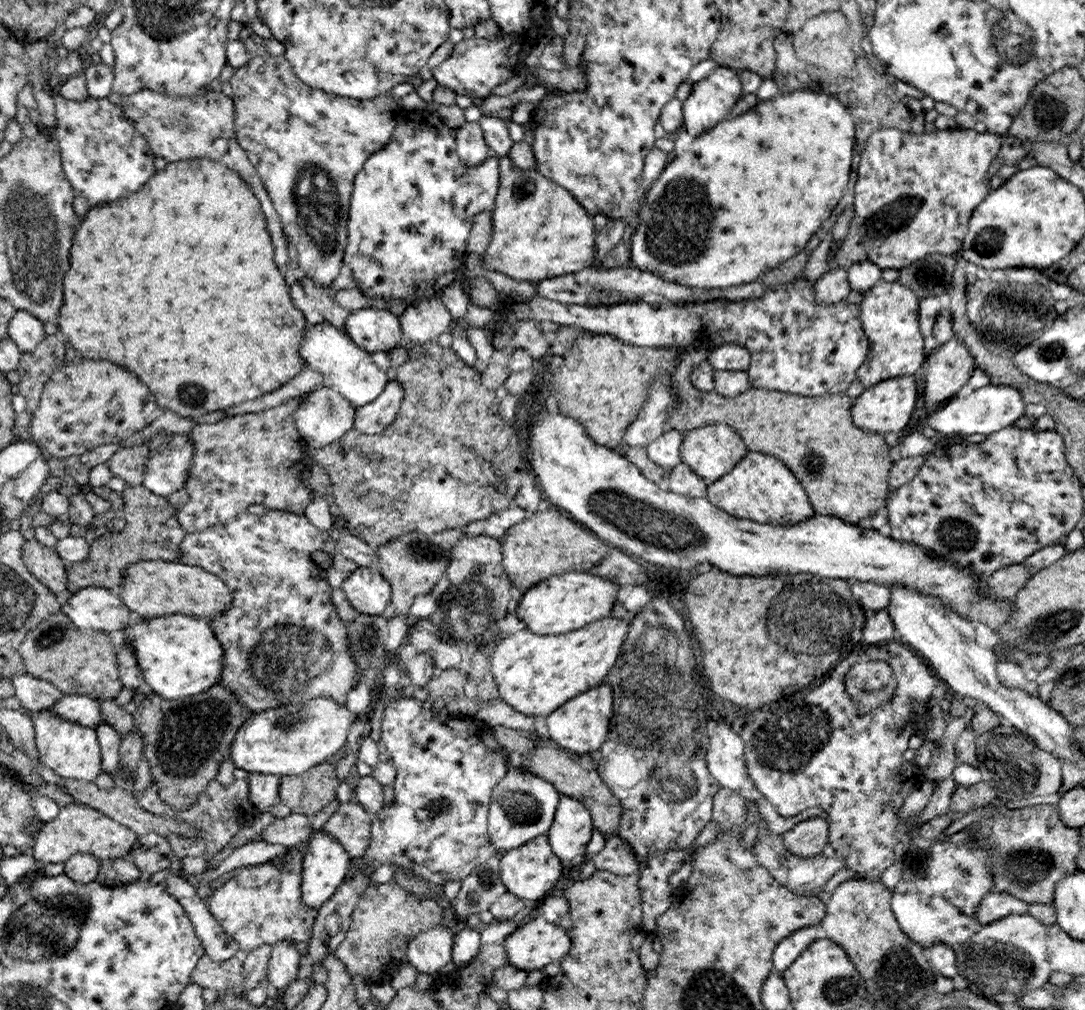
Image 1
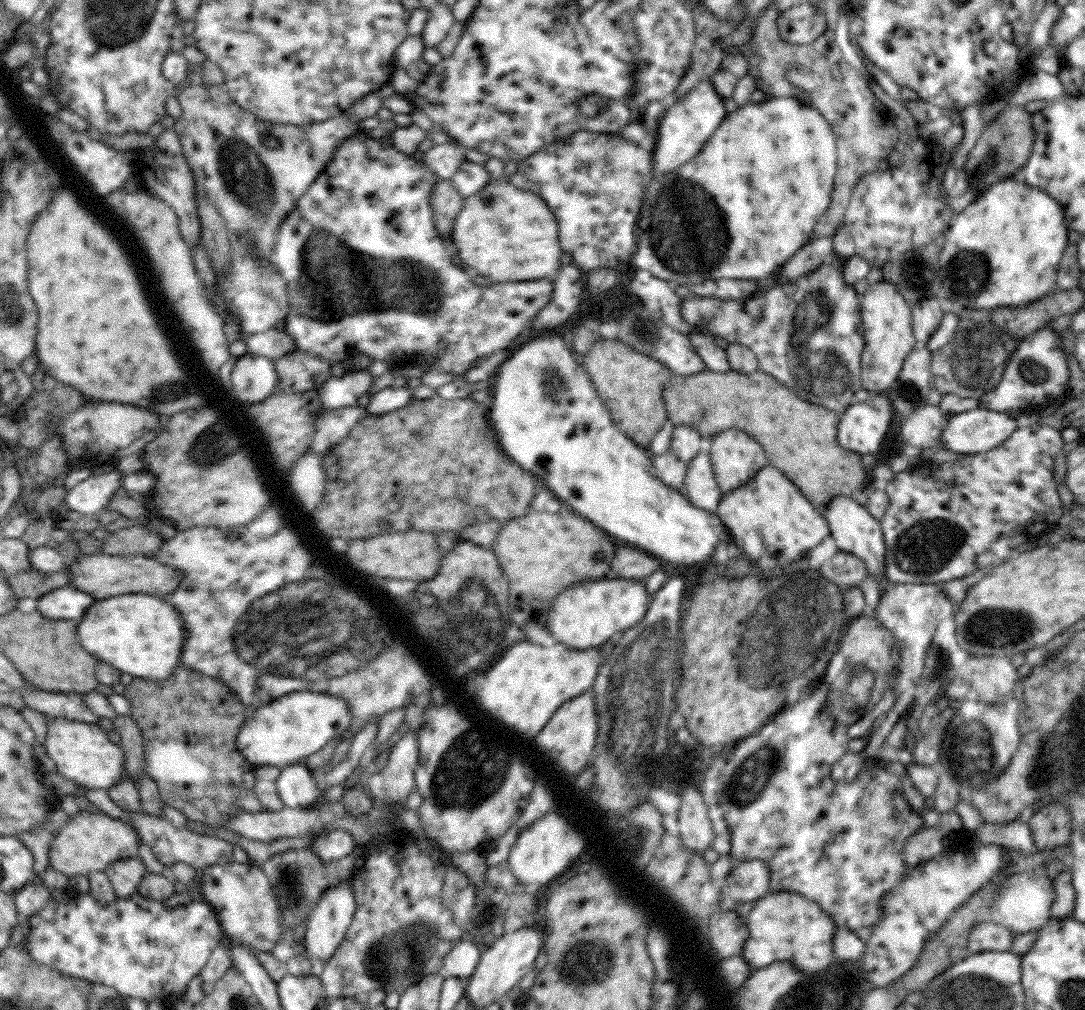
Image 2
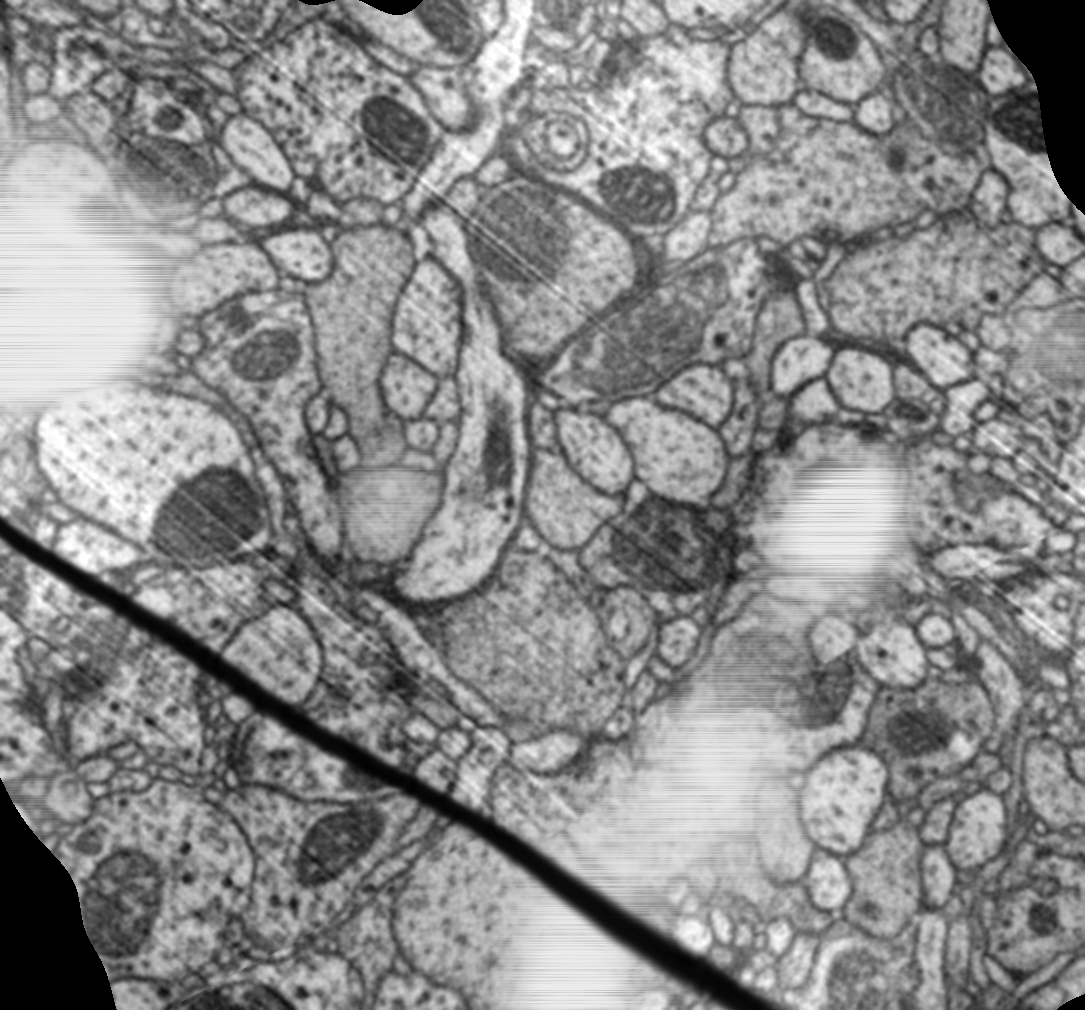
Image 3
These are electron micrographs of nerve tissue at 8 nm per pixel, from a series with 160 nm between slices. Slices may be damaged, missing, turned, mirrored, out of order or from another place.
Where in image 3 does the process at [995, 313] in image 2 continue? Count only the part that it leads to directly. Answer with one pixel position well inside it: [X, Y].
[92, 114]

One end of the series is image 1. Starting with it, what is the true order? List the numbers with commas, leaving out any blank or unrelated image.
1, 3, 2

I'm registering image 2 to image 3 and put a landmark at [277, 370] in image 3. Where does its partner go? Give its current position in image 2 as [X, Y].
[789, 342]

